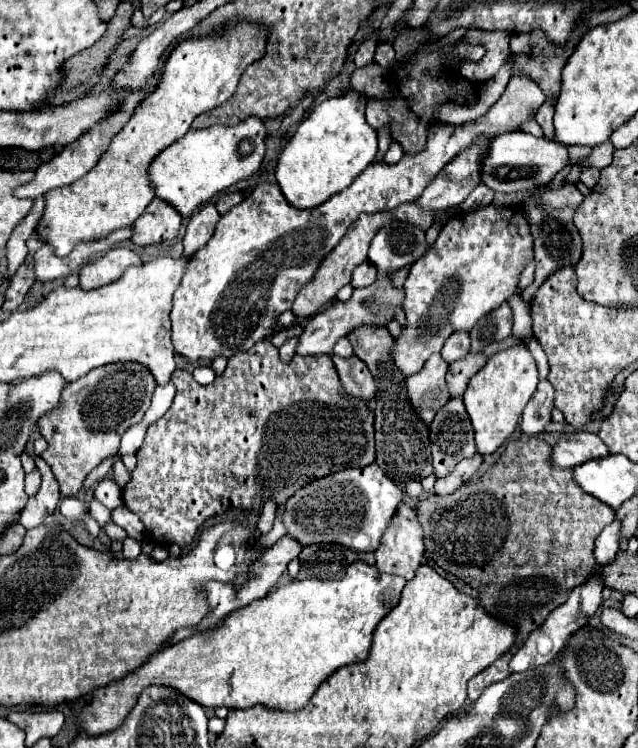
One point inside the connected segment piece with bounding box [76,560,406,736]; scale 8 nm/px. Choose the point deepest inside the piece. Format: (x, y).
(275, 652)

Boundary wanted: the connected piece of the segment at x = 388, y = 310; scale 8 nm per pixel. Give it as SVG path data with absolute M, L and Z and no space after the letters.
M378 276L374 284L366 288L358 288L352 292L348 302L334 302L330 304L324 312L318 312L314 318L308 320L300 344L298 344L298 354L332 354L334 344L338 338L344 338L350 334L350 330L356 330L358 326L382 326L386 328L388 322L394 320L396 308L402 308L402 298L404 290L392 286L388 276Z

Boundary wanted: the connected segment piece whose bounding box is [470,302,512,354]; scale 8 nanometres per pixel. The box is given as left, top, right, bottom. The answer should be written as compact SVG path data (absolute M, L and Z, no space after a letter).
M504 302L498 310L492 310L490 314L486 314L476 324L474 330L470 330L470 338L472 338L470 352L478 354L484 350L486 344L504 340L506 336L510 336L510 332L512 332L512 310Z

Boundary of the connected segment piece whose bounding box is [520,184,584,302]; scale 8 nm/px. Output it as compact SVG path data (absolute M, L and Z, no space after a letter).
M564 184L558 190L548 190L548 188L538 188L536 196L530 198L528 202L522 204L522 210L526 212L530 220L530 230L534 236L534 262L536 262L536 276L534 282L520 292L524 302L530 302L540 284L554 274L556 270L562 270L566 266L576 266L580 254L582 254L582 238L574 226L574 212L582 204L584 196L574 184Z

